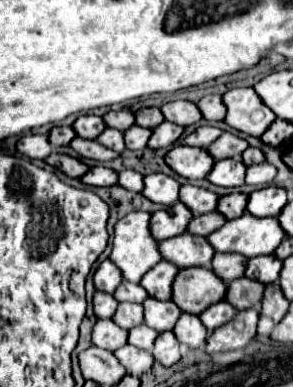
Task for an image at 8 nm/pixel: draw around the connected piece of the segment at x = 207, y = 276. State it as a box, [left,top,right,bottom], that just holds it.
[172,267,228,315]

